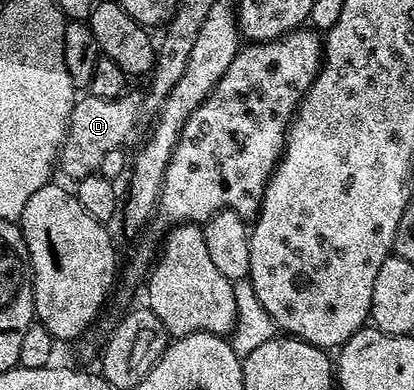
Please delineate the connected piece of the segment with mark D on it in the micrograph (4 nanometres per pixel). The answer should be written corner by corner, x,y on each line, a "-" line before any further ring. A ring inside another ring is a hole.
91,93
76,100
69,118
69,136
61,146
59,171
70,181
76,181
88,175
100,172
104,155
116,147
124,148
129,134
137,127
137,118
143,115
143,99
140,94
126,93
117,99
95,97

